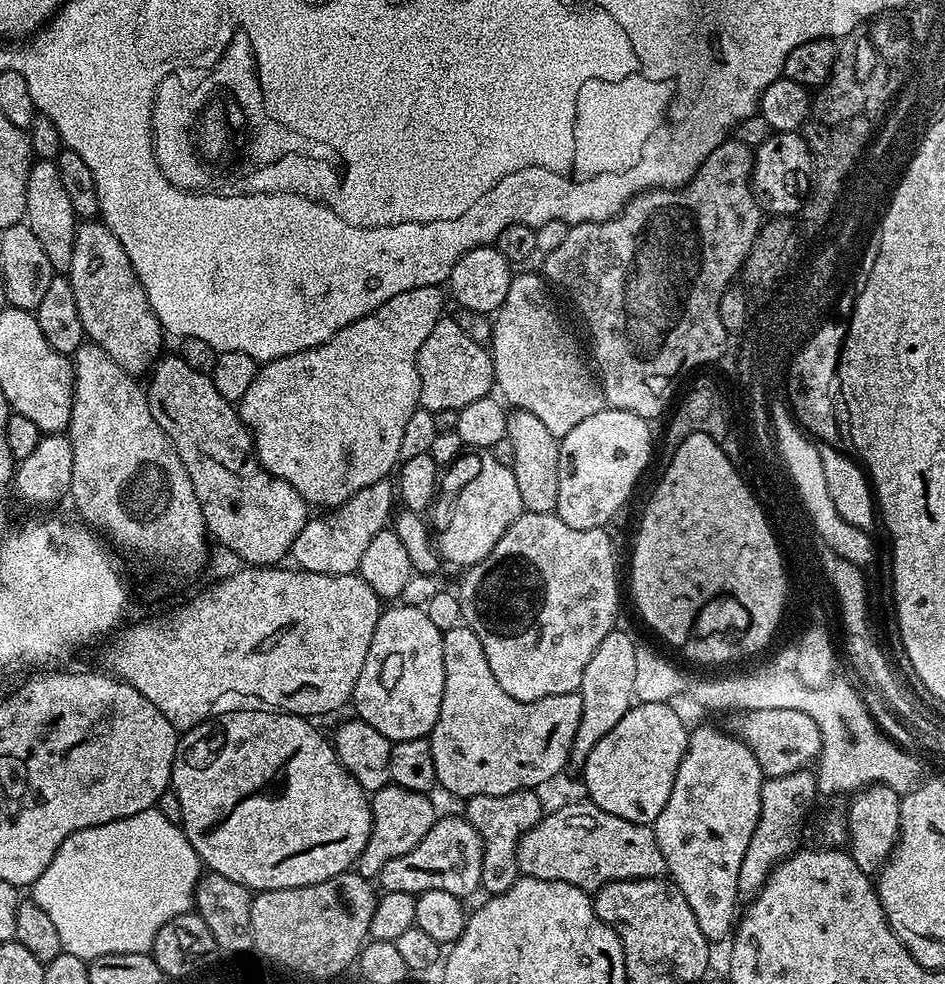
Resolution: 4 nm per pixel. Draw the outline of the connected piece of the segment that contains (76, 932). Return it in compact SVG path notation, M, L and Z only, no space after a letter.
M154 807L142 814L130 814L130 818L83 828L67 836L62 846L58 846L50 866L30 885L30 898L54 921L61 949L87 962L106 954L151 953L158 930L162 930L170 918L193 907L196 883L201 875L200 856L194 846L190 846L183 828Z

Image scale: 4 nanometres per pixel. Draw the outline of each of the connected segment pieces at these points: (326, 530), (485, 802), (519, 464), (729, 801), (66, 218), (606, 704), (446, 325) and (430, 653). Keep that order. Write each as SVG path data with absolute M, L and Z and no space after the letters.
M385 478L358 490L339 507L311 517L292 543L290 553L293 563L301 570L331 576L353 575L360 567L362 553L370 546L374 534L389 527L394 516L394 484Z
M525 790L514 794L498 794L497 796L482 794L467 797L465 804L468 805L462 809L462 812L470 822L470 826L474 826L474 830L478 830L484 843L480 886L488 896L497 896L510 890L510 886L514 886L514 882L519 880L522 875L516 861L518 842L522 838L522 834L526 834L526 830L533 828L546 812L546 808L540 805L540 800L536 795L535 791Z
M521 408L508 412L506 439L514 446L514 482L518 482L518 495L522 498L525 512L546 514L555 512L558 502L558 437L546 430L537 416Z
M704 724L701 728L693 727L691 729L688 738L688 749L678 766L678 774L674 778L674 786L670 790L670 798L666 798L666 806L662 806L662 814L658 814L654 825L656 837L658 838L658 850L662 850L664 855L664 867L667 875L682 894L682 898L686 898L686 903L690 905L690 910L694 910L694 918L698 922L698 930L702 930L702 934L709 942L724 939L724 941L727 941L733 935L738 923L738 911L736 912L736 904L738 905L740 900L738 870L742 870L742 858L746 858L746 846L750 846L750 838L754 838L754 826L758 826L758 818L762 810L762 786L766 779L763 770L758 766L758 758L754 758L754 754L750 749L737 736L733 736L731 732L723 727L720 728L711 728L710 725Z
M36 160L30 170L30 178L26 178L26 210L24 220L34 230L38 242L46 249L46 258L50 258L50 266L60 274L67 273L70 258L74 258L74 238L78 217L74 206L70 206L70 197L62 186L62 178L58 174L55 160Z
M614 630L602 638L598 650L586 662L586 671L582 674L580 683L580 697L582 698L582 722L578 722L578 734L574 734L574 746L572 747L571 767L576 770L583 769L586 758L590 758L590 750L622 722L625 714L632 709L636 700L634 690L634 674L638 674L638 662L636 661L637 641L632 641L628 632Z
M441 318L430 330L422 350L416 355L416 369L420 379L419 407L434 413L438 410L454 410L478 402L478 398L489 395L494 388L492 354L485 345L474 342L454 318Z
M399 604L381 611L350 701L359 719L393 742L431 737L438 722L438 710L442 710L442 690L446 682L446 666L442 662L444 634L430 622L423 607Z

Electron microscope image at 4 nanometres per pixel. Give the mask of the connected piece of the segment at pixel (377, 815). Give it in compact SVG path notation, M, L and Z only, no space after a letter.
M391 782L382 790L371 793L372 829L362 854L356 859L355 871L361 876L376 878L390 858L402 858L402 854L410 854L410 850L414 850L414 846L418 846L418 842L422 842L422 838L426 838L426 834L430 834L436 825L438 811L432 805L432 798L431 795L406 790Z

